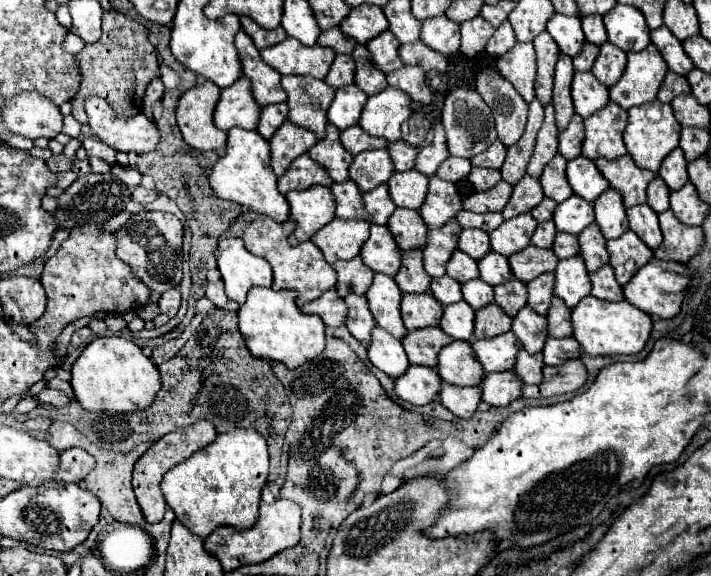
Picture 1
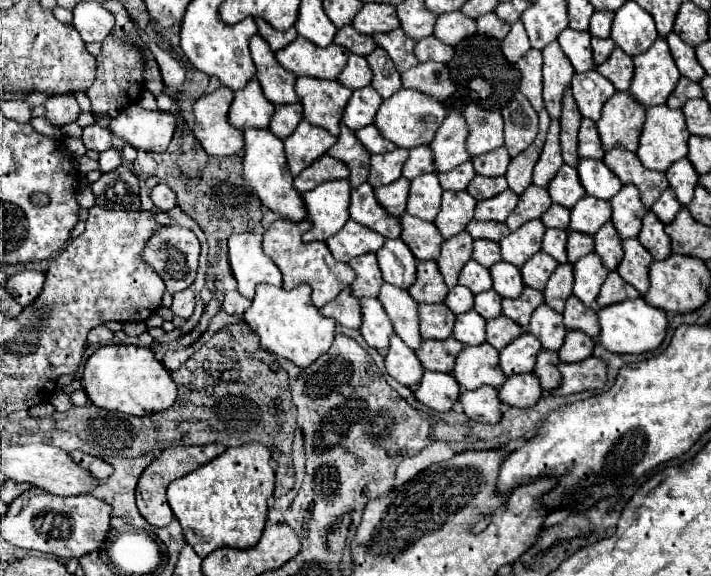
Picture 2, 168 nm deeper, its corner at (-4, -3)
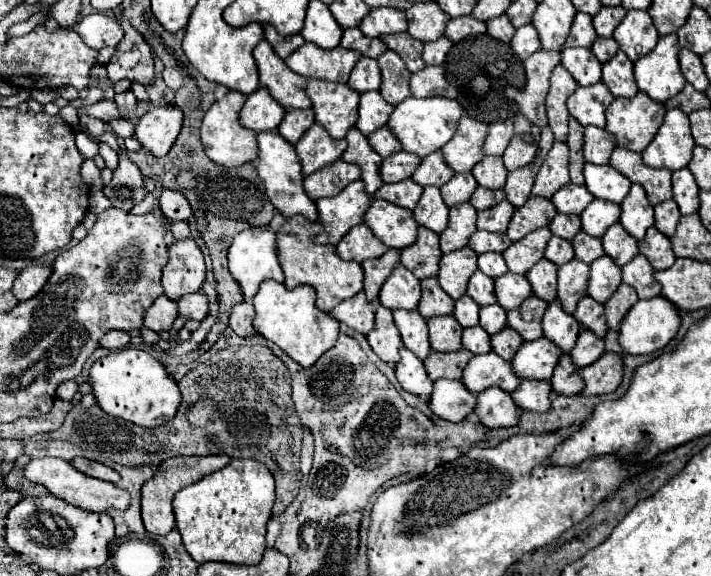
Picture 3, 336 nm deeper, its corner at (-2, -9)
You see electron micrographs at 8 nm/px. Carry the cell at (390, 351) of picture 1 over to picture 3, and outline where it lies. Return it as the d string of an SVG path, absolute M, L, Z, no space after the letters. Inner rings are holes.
M401 349L401 359L395 367L395 373L397 373L397 381L399 385L413 393L413 395L419 395L423 399L427 399L431 395L431 389L433 389L433 381L429 379L427 371L425 371L425 365L421 359L417 359L409 349Z

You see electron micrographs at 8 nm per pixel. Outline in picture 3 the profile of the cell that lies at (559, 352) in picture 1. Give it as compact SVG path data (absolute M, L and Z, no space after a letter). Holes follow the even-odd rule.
M583 329L577 337L577 345L569 355L577 367L587 367L605 353L603 345L605 343L601 337L595 337L595 333L591 333L589 329Z

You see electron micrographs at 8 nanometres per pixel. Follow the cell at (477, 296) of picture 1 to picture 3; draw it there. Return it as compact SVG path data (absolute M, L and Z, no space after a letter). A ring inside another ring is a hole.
M499 303L481 307L479 317L481 317L481 323L479 323L479 325L481 325L489 335L499 333L499 331L507 325L507 311L505 311Z

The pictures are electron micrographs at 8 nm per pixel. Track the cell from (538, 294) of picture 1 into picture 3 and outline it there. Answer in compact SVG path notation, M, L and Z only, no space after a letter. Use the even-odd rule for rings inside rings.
M569 261L559 267L559 301L567 313L575 313L575 305L579 299L587 295L587 273L589 265L583 261Z

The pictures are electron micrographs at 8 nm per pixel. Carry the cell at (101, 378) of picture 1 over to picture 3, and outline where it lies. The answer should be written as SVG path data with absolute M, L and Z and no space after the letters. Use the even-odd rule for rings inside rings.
M123 349L113 351L107 357L101 357L91 367L93 395L97 397L101 409L109 415L127 419L141 427L159 427L175 417L181 403L181 391L177 381L167 375L165 367L141 349Z

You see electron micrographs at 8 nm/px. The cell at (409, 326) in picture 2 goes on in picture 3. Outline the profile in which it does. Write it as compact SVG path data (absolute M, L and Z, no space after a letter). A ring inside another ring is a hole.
M395 309L393 317L403 337L403 345L409 351L413 351L421 361L425 361L427 355L431 353L427 337L427 321L419 315L419 311L407 311L407 309Z

